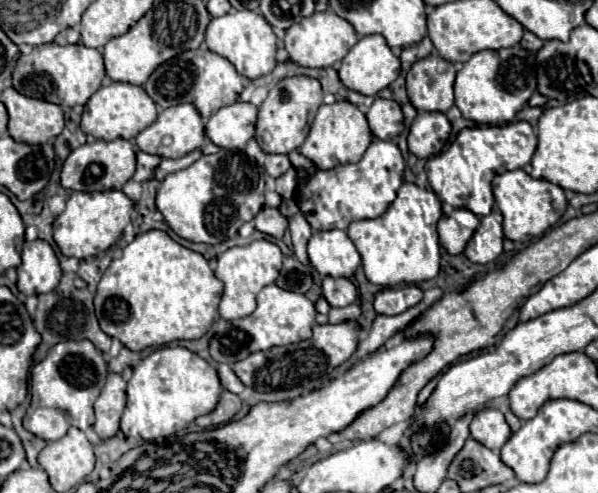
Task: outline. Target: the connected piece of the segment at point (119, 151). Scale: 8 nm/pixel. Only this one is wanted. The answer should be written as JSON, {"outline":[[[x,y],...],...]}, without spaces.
{"outline":[[[88,135],[84,146],[72,150],[68,158],[64,160],[60,184],[66,190],[82,190],[82,192],[94,192],[94,190],[122,190],[126,180],[132,178],[136,170],[136,154],[128,140],[116,138],[116,140],[95,139]]]}

